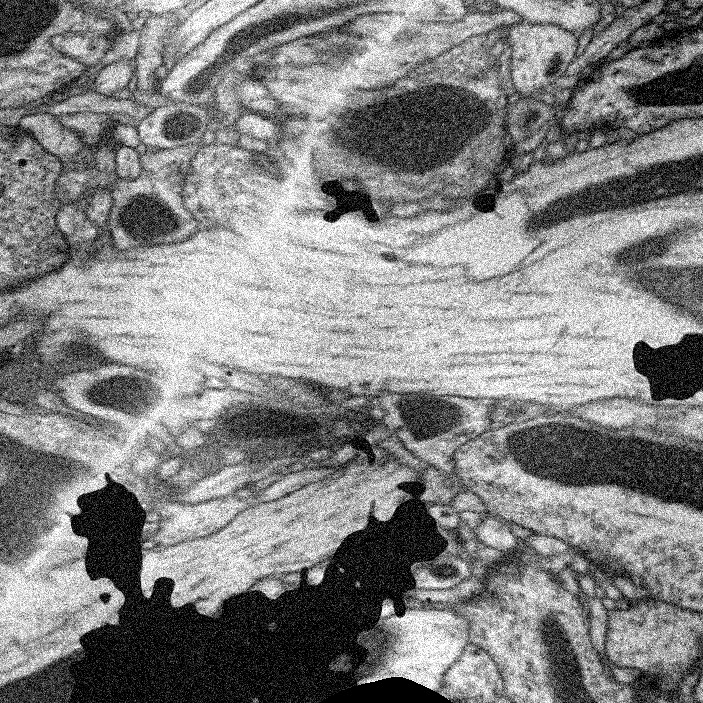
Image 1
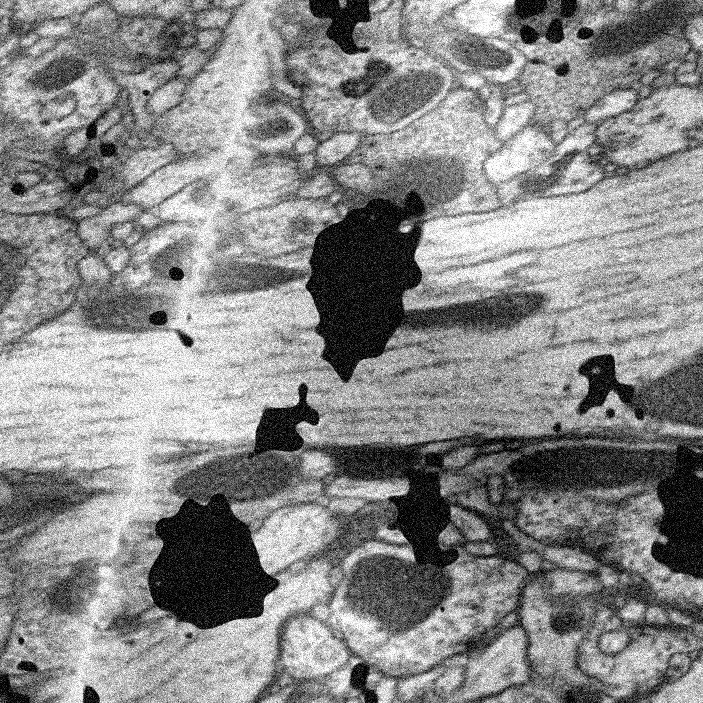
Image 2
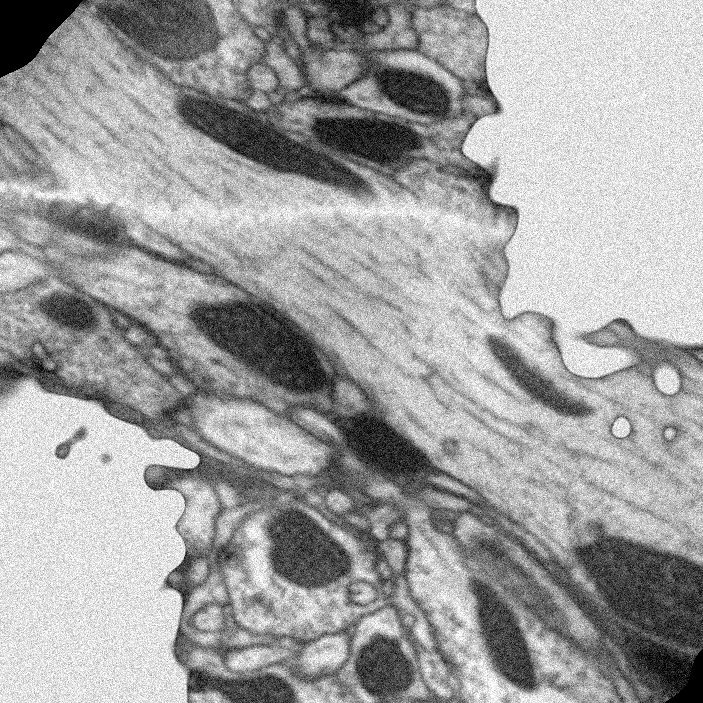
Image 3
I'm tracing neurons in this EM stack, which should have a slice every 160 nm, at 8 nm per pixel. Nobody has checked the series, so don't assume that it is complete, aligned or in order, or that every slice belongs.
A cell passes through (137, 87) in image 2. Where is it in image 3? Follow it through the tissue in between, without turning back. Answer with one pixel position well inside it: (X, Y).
(398, 34)

